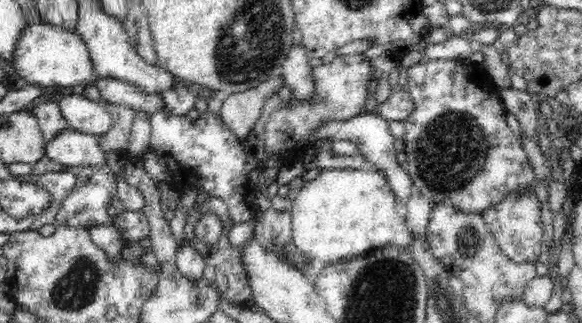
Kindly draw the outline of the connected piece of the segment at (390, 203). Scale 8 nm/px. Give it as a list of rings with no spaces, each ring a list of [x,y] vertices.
[[[368,167],[360,170],[322,171],[316,178],[303,184],[292,203],[290,216],[294,245],[307,256],[308,260],[316,262],[314,266],[318,266],[320,262],[322,266],[324,264],[326,266],[342,260],[347,261],[386,245],[399,245],[400,248],[408,249],[412,246],[412,233],[405,218],[406,206],[395,200],[386,177]]]

